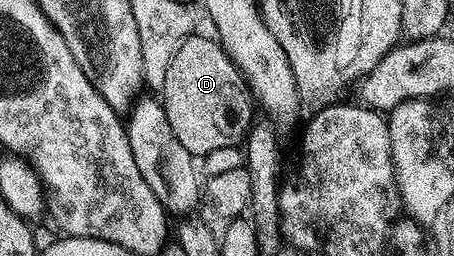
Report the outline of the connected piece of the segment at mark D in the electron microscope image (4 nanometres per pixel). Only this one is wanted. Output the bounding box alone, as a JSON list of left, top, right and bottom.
[160,32,254,158]

